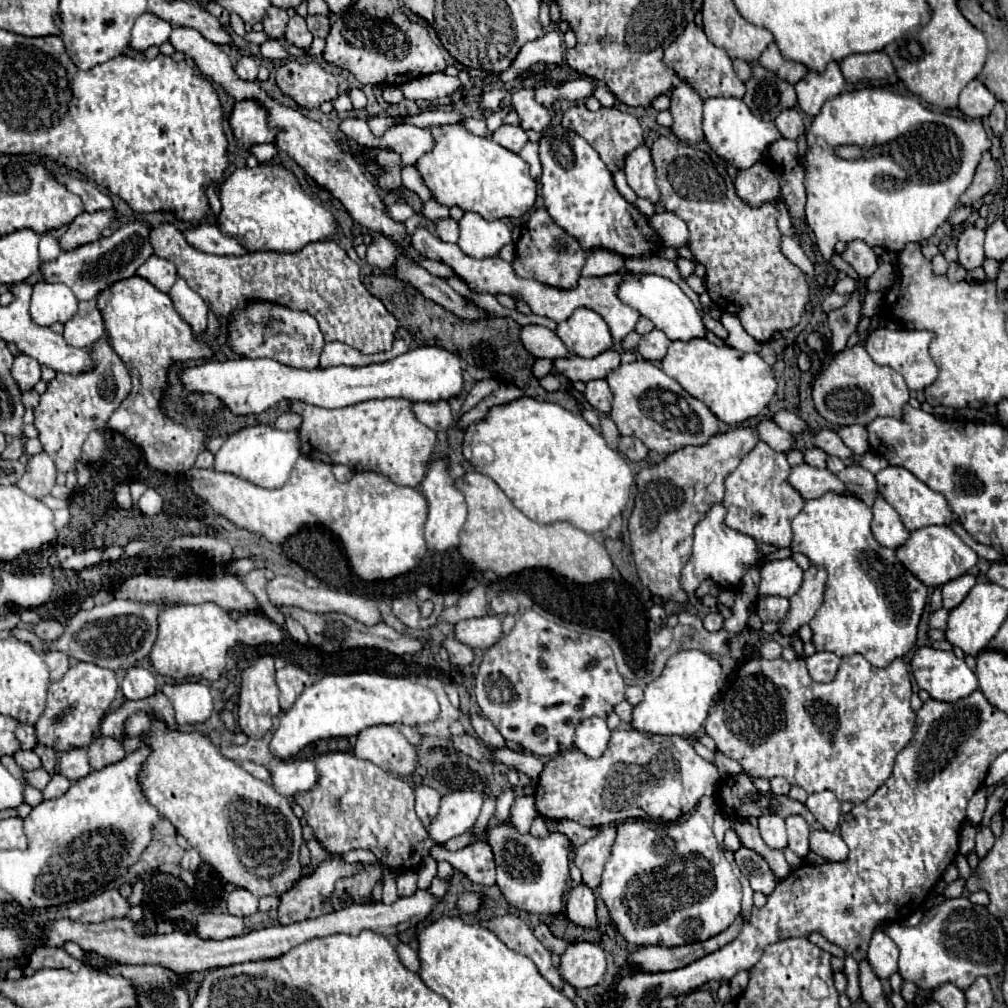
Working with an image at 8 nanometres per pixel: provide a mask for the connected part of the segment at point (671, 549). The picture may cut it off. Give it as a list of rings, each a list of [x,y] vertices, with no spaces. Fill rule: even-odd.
[[[750,426],[712,436],[704,446],[684,446],[662,462],[650,464],[636,474],[634,508],[628,518],[632,556],[640,582],[656,596],[686,606],[688,594],[680,586],[684,562],[692,556],[692,534],[696,522],[724,498],[724,478],[756,446],[758,434]]]

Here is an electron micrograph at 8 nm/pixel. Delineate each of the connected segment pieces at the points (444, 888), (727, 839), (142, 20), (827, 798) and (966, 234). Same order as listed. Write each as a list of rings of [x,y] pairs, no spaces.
[[[434,876],[432,884],[430,884],[430,888],[428,888],[428,892],[430,892],[430,894],[436,894],[436,898],[440,898],[440,900],[446,898],[448,890],[450,890],[450,882],[448,882],[448,880],[442,880],[440,876]]]
[[[726,830],[726,834],[724,834],[724,848],[728,852],[736,852],[740,846],[742,846],[742,842],[740,842],[738,834],[734,830]]]
[[[146,12],[142,14],[130,32],[130,48],[136,52],[144,52],[150,46],[160,46],[168,40],[172,32],[172,26],[168,22],[164,22],[162,18],[156,18],[154,14]]]
[[[826,790],[826,792],[812,793],[808,796],[805,805],[828,832],[836,830],[842,812],[840,812],[840,800],[833,792]]]
[[[968,224],[958,234],[958,262],[966,270],[974,270],[984,262],[984,230]]]

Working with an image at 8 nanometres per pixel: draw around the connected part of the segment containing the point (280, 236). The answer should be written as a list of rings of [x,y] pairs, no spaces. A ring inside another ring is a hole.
[[[260,164],[256,168],[234,170],[220,184],[222,210],[216,226],[222,234],[236,238],[248,252],[296,252],[308,242],[324,240],[336,232],[334,216],[310,198],[296,178],[282,166]]]

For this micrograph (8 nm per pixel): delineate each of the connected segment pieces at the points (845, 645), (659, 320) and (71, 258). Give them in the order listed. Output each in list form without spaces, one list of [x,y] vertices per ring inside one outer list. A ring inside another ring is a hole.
[[[828,492],[820,498],[806,500],[800,514],[792,520],[794,538],[790,548],[792,552],[806,554],[812,564],[828,570],[824,604],[810,622],[810,628],[814,632],[812,642],[816,650],[830,650],[840,658],[850,654],[862,654],[874,666],[882,668],[890,664],[894,658],[902,658],[916,642],[918,622],[928,598],[928,590],[916,576],[912,576],[904,568],[902,562],[898,562],[894,550],[876,542],[870,530],[870,522],[872,522],[872,510],[858,496]]]
[[[622,272],[622,280],[616,294],[624,304],[630,304],[630,308],[638,310],[642,316],[652,320],[654,326],[662,330],[670,340],[692,340],[692,338],[704,338],[706,334],[706,326],[702,324],[702,318],[692,300],[680,290],[676,282],[664,276]]]
[[[144,220],[128,222],[120,226],[112,236],[102,236],[96,242],[80,246],[70,252],[62,252],[56,260],[42,264],[44,280],[46,282],[62,282],[66,284],[78,300],[92,300],[98,296],[100,290],[108,288],[110,284],[130,278],[136,270],[154,254],[150,244],[150,226]]]

